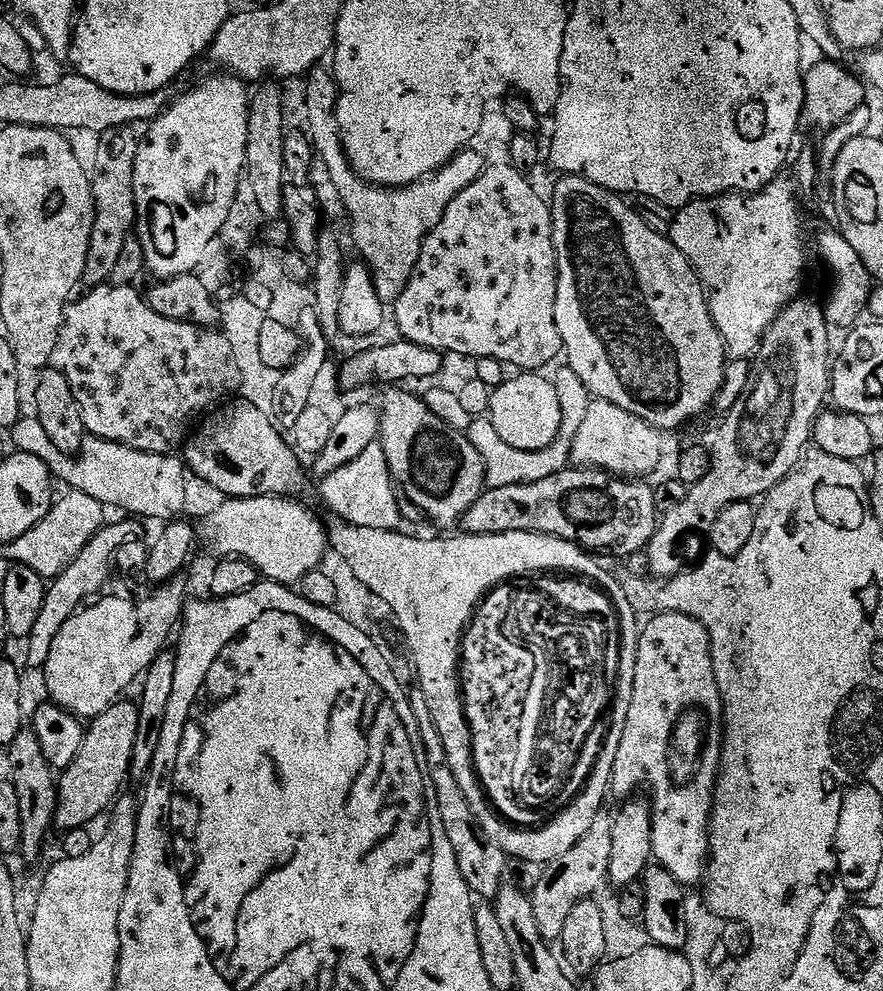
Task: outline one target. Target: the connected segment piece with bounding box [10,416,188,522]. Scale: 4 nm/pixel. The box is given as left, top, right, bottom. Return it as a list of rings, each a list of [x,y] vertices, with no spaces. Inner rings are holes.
[[[34,416],[21,417],[15,426],[10,430],[12,445],[17,451],[33,454],[34,457],[42,459],[46,463],[48,471],[55,479],[60,479],[68,484],[68,488],[80,493],[89,494],[95,501],[107,507],[114,506],[126,510],[129,515],[147,520],[152,518],[159,522],[168,522],[175,519],[186,506],[188,500],[188,468],[185,461],[177,455],[156,455],[149,452],[134,450],[126,447],[125,444],[114,443],[112,440],[103,440],[98,436],[87,435],[75,455],[63,452],[50,438],[42,424]]]

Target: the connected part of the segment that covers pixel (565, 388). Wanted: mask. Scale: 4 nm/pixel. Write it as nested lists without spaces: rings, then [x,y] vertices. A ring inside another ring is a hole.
[[[561,366],[557,370],[554,383],[562,406],[562,426],[554,442],[550,442],[550,446],[537,452],[514,450],[514,446],[506,446],[506,442],[498,438],[498,430],[494,430],[491,420],[487,418],[473,419],[472,425],[466,429],[474,450],[482,454],[484,478],[488,488],[542,482],[542,478],[550,478],[550,474],[558,474],[569,467],[572,459],[572,443],[578,434],[578,428],[586,419],[586,410],[590,410],[594,397],[582,382],[582,378],[578,378],[578,374],[574,374],[574,370],[567,366]]]

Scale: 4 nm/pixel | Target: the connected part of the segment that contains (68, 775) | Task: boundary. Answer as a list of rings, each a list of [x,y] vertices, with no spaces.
[[[121,698],[111,704],[101,716],[95,717],[87,725],[82,742],[82,750],[78,750],[78,758],[70,762],[70,766],[63,769],[58,776],[58,799],[56,801],[55,827],[61,830],[83,828],[91,825],[91,820],[96,820],[100,815],[107,813],[115,805],[121,795],[120,787],[124,779],[129,779],[132,771],[132,755],[134,754],[134,738],[138,738],[138,707],[128,698]]]

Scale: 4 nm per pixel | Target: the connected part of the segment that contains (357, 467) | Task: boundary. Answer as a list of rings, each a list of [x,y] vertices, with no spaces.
[[[380,443],[366,446],[366,450],[362,450],[362,454],[354,458],[354,462],[342,466],[334,474],[323,477],[321,484],[324,484],[320,492],[324,495],[325,502],[336,511],[335,515],[339,519],[363,528],[396,530],[401,527],[402,504]]]

